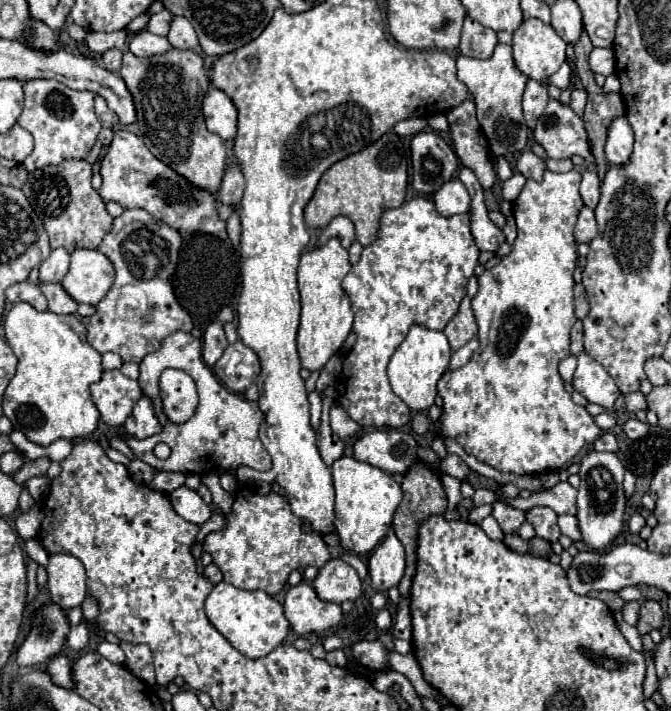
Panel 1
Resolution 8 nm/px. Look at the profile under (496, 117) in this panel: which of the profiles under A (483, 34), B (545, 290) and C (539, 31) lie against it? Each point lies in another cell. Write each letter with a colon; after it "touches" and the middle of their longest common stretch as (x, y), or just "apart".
A: touches (477, 57)
B: apart
C: touches (515, 65)

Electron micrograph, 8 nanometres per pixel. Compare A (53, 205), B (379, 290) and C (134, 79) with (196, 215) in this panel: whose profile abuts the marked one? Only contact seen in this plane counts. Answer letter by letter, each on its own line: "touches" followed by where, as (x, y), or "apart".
A: touches (101, 197)
B: apart
C: touches (171, 167)

